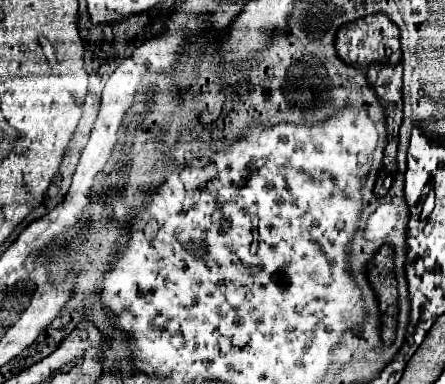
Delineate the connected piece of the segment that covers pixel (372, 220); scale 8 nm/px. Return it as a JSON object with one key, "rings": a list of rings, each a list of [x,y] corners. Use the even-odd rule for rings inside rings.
{"rings":[[[383,203],[379,205],[369,217],[367,217],[367,225],[363,229],[363,239],[367,241],[379,241],[385,239],[387,233],[393,229],[395,225],[395,211],[391,203]]]}

